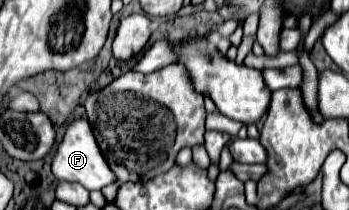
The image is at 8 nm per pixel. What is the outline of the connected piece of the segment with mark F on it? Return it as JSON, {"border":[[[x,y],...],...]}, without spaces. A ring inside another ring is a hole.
{"border":[[[75,118],[69,122],[63,140],[57,144],[55,156],[51,160],[51,172],[55,174],[57,180],[67,180],[67,182],[79,182],[81,186],[85,186],[87,190],[101,190],[103,186],[111,184],[115,178],[93,138],[91,126],[85,118]]]}

